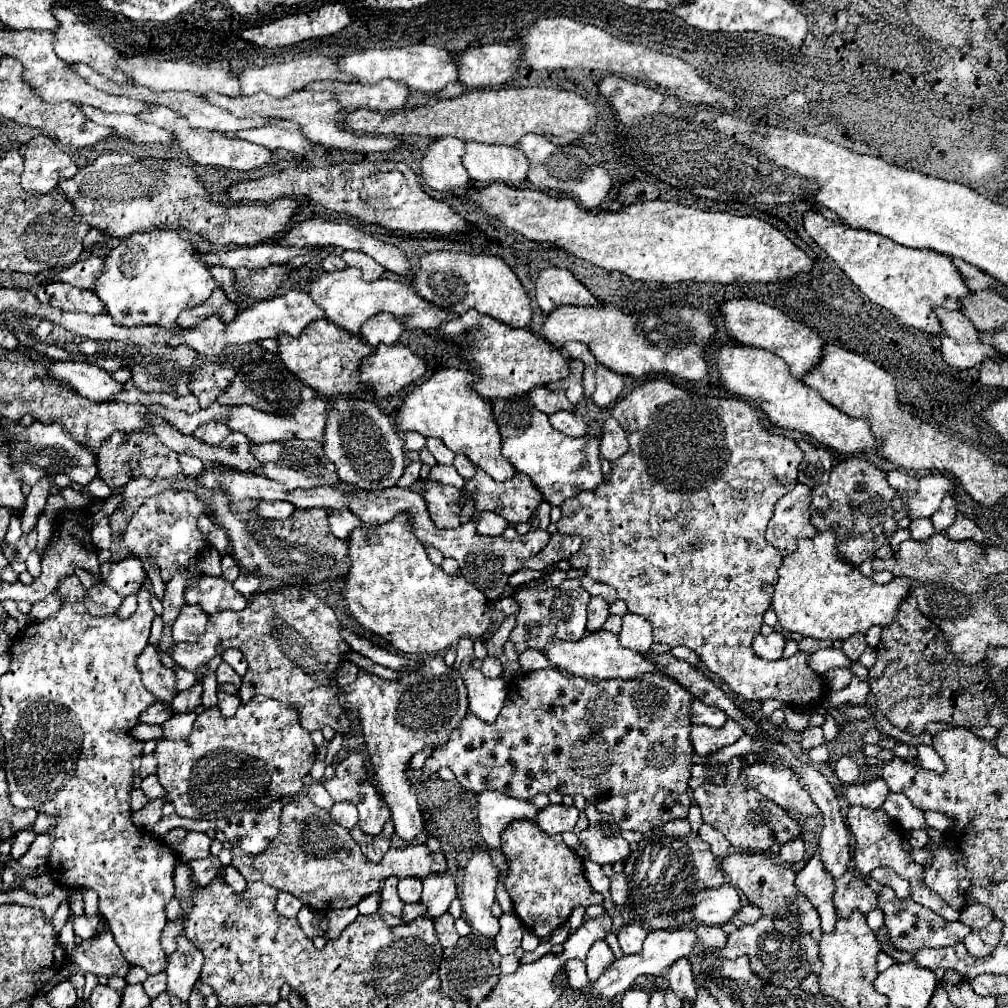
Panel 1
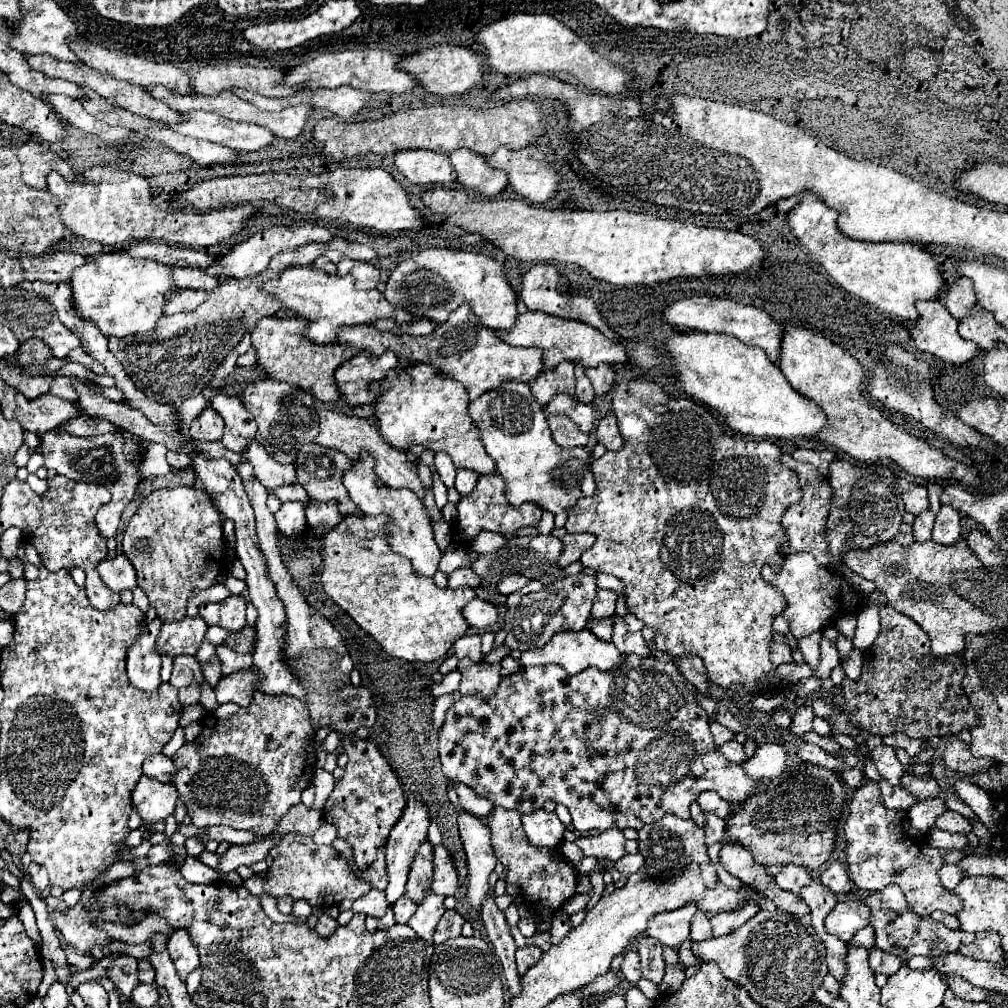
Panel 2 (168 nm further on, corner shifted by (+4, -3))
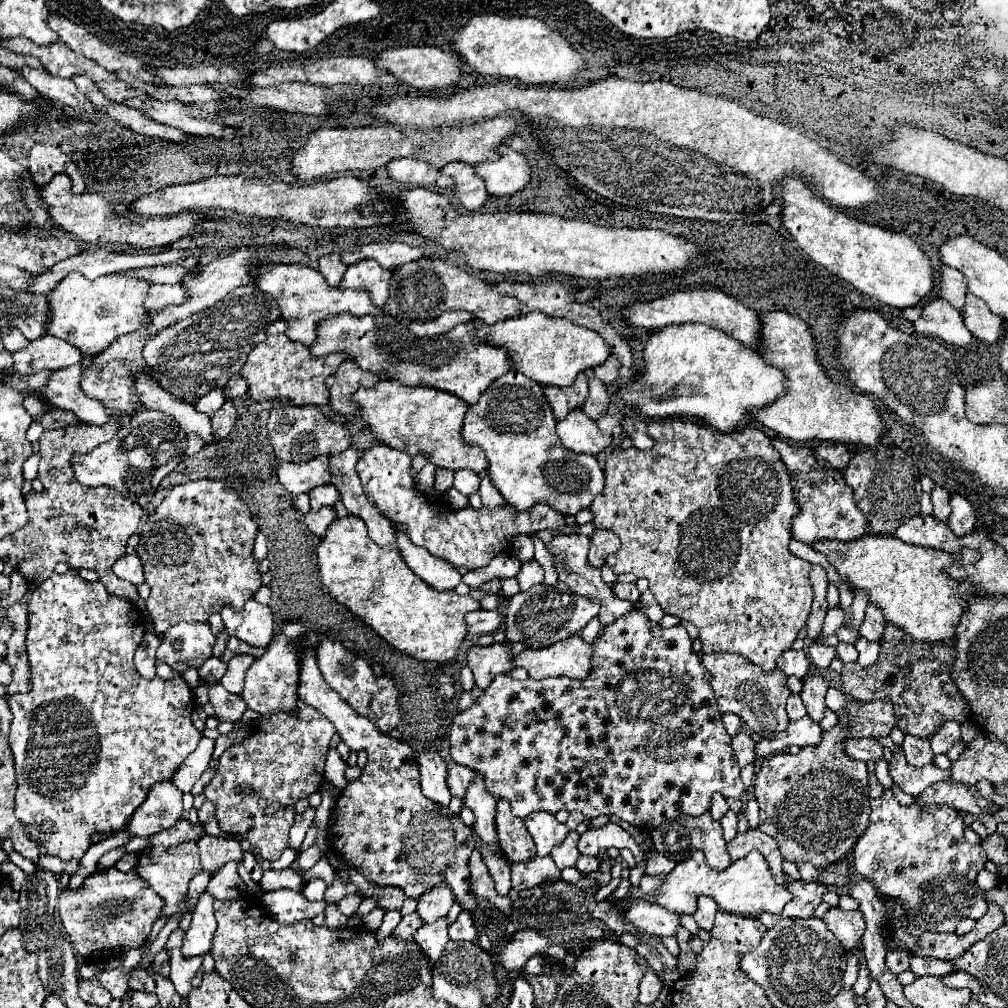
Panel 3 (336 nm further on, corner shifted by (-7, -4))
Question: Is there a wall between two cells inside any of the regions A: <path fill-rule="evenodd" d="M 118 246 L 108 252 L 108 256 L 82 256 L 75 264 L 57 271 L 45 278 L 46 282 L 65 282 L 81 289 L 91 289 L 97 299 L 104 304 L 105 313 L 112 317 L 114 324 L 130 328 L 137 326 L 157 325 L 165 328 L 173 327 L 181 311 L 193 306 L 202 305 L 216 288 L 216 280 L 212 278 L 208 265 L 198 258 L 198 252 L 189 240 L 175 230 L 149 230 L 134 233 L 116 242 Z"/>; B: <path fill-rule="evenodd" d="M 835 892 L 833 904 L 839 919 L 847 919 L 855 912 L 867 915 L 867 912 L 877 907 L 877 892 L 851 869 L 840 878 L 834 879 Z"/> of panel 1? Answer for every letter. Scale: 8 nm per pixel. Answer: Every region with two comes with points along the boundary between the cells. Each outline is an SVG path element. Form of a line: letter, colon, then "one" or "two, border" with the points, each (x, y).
A: two, border (103, 256), (103, 263), (92, 282), (92, 288)
B: one

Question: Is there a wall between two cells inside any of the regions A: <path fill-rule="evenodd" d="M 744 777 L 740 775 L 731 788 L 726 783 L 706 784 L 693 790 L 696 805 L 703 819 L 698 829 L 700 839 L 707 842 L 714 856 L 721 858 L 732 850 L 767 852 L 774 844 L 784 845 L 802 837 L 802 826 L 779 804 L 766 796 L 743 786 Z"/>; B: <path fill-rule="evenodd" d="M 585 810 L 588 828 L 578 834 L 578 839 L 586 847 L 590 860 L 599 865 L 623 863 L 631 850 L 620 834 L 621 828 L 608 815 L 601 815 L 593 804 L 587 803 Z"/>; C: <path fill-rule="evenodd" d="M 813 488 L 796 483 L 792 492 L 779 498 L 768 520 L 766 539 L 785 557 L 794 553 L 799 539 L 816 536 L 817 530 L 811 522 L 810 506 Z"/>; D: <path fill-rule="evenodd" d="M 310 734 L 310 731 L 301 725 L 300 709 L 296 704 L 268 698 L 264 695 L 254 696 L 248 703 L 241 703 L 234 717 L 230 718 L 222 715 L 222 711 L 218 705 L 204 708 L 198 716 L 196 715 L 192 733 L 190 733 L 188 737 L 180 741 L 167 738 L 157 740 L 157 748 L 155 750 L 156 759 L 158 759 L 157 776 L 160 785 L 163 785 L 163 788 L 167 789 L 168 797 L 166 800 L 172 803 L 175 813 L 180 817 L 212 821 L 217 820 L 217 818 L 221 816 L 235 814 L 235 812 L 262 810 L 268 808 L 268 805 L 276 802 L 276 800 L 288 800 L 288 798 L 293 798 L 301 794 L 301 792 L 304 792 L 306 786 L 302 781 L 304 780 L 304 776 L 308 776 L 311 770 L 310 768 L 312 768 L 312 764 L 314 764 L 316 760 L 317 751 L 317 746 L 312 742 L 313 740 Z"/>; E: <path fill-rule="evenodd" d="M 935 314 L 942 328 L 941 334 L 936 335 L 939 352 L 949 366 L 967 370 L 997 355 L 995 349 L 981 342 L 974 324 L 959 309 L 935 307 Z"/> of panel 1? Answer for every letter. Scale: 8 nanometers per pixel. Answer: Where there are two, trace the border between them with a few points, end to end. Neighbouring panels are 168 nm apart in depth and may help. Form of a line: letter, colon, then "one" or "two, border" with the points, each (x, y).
A: two, border (703, 823), (709, 823), (715, 827), (727, 839), (732, 849)
B: one
C: one
D: one
E: one

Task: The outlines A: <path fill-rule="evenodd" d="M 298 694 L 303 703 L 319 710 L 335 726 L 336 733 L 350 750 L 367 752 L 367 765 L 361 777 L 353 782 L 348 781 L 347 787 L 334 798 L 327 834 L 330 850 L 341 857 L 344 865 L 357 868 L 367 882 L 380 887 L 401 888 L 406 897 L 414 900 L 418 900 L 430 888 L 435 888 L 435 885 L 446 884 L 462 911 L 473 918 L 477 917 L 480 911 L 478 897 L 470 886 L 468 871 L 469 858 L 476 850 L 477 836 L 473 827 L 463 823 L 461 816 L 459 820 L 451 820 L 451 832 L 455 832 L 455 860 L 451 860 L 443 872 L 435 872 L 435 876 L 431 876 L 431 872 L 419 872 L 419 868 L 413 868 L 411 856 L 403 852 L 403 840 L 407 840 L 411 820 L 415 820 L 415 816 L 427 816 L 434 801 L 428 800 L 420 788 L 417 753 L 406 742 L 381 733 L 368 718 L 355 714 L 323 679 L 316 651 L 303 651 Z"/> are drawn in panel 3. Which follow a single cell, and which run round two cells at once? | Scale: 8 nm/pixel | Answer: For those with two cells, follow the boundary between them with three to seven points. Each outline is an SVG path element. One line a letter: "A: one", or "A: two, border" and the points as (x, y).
A: one

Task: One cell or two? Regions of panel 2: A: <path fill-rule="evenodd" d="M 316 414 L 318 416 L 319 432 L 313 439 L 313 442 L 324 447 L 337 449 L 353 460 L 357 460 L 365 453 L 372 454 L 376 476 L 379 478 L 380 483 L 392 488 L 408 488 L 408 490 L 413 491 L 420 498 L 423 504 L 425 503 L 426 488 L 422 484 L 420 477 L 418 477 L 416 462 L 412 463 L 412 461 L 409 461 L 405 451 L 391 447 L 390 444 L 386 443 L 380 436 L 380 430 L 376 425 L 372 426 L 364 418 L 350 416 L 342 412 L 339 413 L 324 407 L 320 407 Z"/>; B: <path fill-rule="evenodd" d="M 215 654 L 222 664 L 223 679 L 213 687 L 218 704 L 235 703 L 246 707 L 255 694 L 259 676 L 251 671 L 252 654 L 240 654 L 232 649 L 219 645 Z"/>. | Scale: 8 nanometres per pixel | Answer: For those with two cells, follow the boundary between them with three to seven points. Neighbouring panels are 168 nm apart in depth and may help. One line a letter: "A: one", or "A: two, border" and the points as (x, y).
A: one
B: two, border (250, 668), (236, 671), (223, 676)

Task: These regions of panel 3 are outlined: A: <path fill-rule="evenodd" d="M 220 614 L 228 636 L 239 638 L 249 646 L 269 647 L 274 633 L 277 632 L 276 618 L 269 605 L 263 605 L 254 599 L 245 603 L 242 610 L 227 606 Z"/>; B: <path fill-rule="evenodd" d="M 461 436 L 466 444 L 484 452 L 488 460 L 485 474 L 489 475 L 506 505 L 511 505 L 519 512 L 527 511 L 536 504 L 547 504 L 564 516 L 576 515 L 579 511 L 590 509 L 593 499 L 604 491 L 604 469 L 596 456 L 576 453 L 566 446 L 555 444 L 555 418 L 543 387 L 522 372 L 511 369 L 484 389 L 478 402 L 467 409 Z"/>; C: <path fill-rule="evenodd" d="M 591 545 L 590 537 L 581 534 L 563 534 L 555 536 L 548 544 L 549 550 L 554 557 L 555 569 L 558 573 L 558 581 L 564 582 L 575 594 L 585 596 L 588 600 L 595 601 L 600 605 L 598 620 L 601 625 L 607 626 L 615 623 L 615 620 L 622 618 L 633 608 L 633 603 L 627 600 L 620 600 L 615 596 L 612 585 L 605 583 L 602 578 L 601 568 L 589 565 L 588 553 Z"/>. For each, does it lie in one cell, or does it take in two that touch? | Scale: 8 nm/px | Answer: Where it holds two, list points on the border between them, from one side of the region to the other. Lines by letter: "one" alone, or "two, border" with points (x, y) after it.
A: one
B: one
C: one

